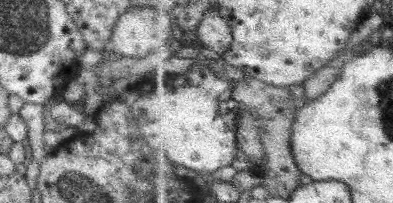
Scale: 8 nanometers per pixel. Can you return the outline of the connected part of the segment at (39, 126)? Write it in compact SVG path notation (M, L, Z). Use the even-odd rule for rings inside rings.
M24 102L17 114L27 125L30 155L32 155L32 159L36 160L36 163L40 164L47 157L47 153L44 151L44 140L42 140L42 135L44 135L45 131L43 105Z

